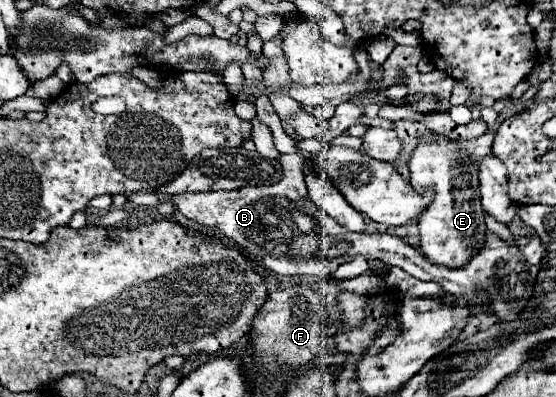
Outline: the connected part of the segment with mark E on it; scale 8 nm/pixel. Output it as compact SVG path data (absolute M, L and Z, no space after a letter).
M438 136L438 138L422 138L418 142L418 146L414 148L410 160L408 160L408 168L410 168L410 182L416 190L426 190L426 186L434 186L436 196L434 202L430 206L430 210L426 210L426 214L422 214L420 224L420 248L424 252L424 256L434 262L434 264L442 264L448 268L460 268L464 266L474 254L478 254L484 246L484 236L486 236L486 224L484 224L484 210L480 204L480 194L478 194L478 168L476 168L476 160L466 154L454 140L446 138L446 136Z

